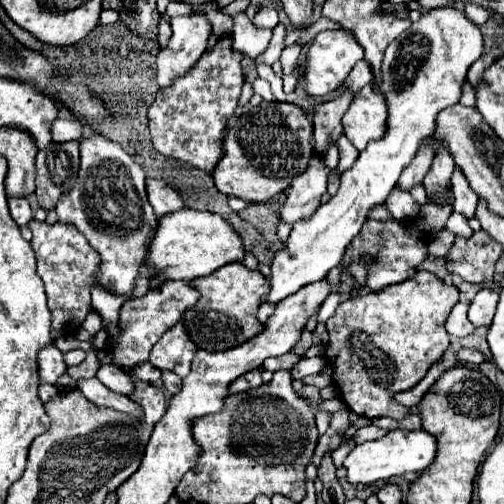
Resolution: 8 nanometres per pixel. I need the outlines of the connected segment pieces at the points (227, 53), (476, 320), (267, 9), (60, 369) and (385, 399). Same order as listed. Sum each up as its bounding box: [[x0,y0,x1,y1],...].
[[148,37,242,173],[468,289,498,327],[252,5,278,29],[38,345,66,383],[326,271,458,419]]

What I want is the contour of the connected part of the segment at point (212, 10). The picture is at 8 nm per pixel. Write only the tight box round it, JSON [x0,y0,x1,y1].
[202,3,232,35]

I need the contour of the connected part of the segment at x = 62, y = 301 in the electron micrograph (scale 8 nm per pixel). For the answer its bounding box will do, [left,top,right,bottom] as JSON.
[28,219,100,339]

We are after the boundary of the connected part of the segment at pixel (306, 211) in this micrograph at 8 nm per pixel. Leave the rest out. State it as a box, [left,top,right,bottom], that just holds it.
[282,153,328,225]

